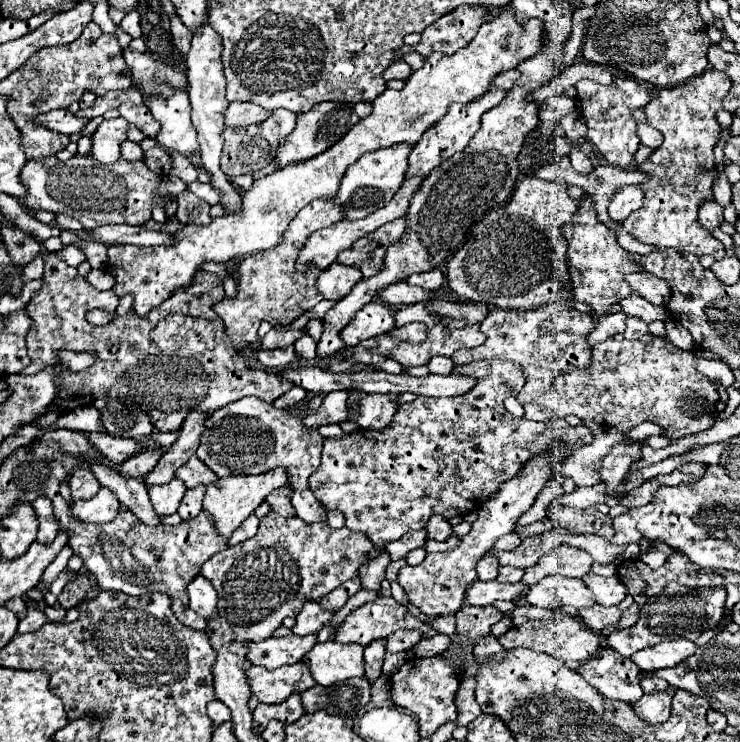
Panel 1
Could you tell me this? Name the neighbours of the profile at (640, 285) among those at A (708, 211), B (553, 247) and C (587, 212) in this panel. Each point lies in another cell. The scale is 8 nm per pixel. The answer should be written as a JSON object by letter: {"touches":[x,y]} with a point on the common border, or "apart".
{"A":"apart","B":"apart","C":{"touches":[626,281]}}

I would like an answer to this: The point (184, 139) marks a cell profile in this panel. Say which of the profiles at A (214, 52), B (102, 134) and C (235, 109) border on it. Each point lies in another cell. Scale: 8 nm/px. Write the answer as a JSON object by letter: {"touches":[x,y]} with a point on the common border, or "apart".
{"A":{"touches":[192,120]},"B":"apart","C":"apart"}

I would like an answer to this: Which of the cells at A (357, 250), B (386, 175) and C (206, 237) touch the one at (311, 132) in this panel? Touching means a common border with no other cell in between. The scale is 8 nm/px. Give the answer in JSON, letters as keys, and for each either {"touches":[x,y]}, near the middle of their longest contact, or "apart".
{"A":"apart","B":"apart","C":{"touches":[324,150]}}

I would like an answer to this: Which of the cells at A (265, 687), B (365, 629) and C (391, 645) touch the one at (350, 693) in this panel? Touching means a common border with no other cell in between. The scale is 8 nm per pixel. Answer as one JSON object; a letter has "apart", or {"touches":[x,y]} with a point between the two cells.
{"A":{"touches":[308,688]},"B":"apart","C":"apart"}

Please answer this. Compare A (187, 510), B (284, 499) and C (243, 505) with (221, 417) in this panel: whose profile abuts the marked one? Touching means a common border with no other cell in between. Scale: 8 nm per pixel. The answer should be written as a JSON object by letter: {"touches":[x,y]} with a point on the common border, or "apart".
{"A":"apart","B":{"touches":[291,498]},"C":{"touches":[259,473]}}

